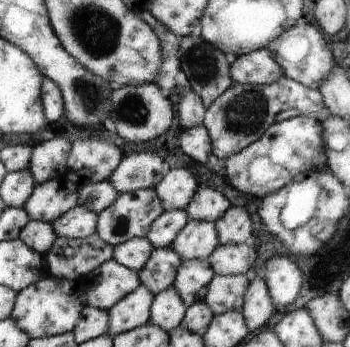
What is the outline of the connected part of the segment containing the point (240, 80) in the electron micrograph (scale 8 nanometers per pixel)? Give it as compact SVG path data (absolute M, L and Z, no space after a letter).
M268 48L238 56L230 66L230 77L238 84L270 85L284 76L281 65Z

